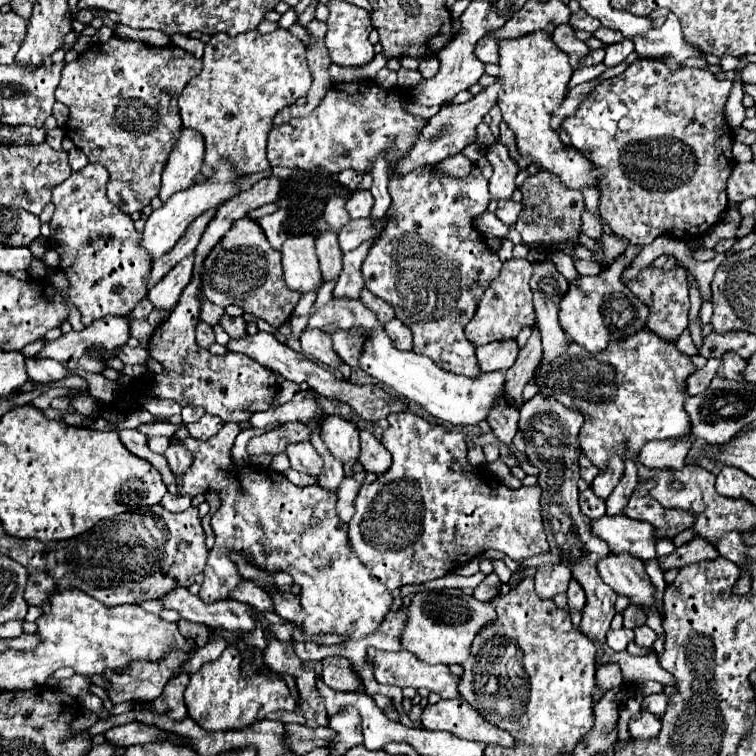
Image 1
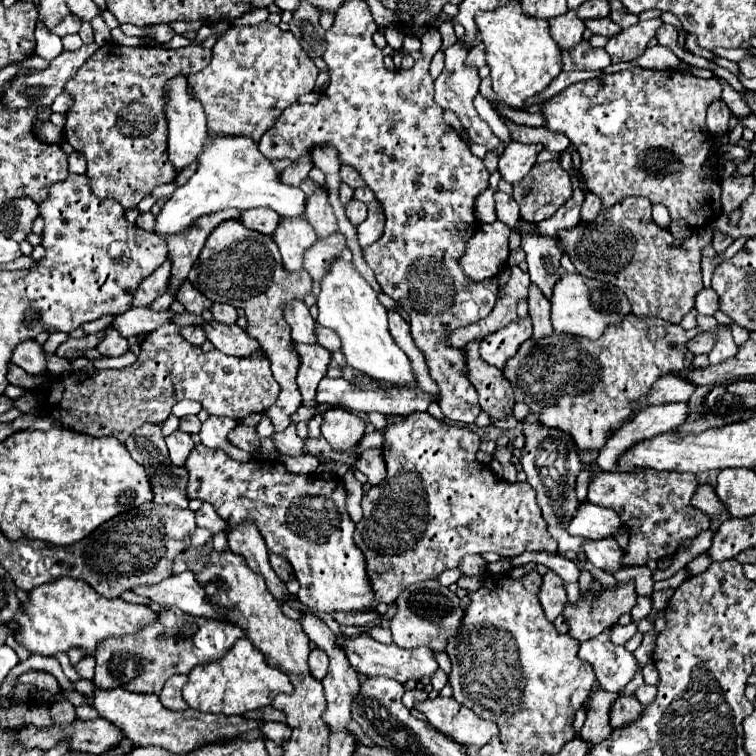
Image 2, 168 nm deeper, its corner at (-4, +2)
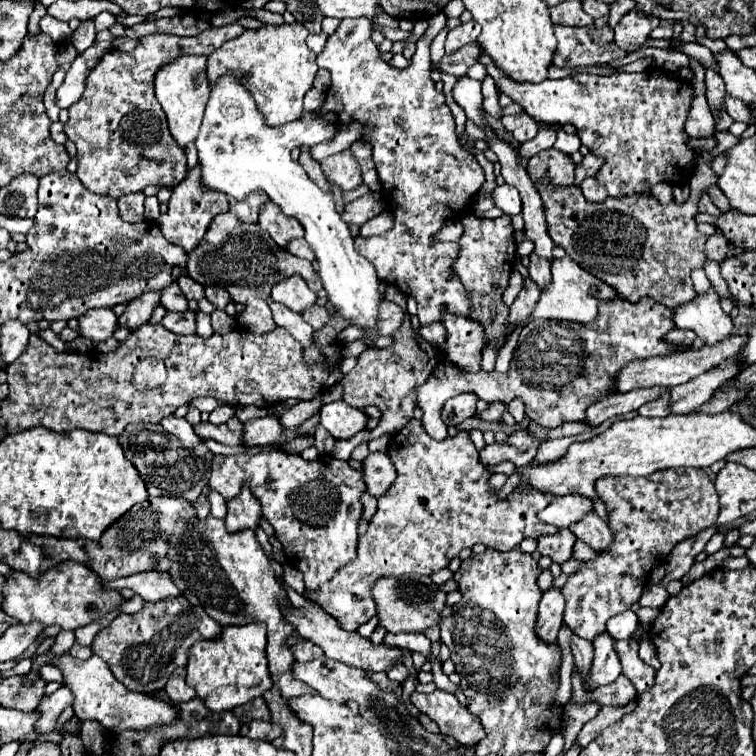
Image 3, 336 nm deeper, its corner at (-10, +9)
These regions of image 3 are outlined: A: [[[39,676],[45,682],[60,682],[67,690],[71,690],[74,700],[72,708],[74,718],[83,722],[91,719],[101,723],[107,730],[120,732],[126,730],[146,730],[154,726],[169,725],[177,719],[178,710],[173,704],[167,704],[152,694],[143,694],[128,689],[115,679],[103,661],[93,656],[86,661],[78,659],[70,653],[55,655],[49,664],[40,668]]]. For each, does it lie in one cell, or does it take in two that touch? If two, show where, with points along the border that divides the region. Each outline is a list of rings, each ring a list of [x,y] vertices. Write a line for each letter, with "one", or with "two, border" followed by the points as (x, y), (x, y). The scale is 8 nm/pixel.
A: two, border (49, 663), (62, 674), (62, 685)

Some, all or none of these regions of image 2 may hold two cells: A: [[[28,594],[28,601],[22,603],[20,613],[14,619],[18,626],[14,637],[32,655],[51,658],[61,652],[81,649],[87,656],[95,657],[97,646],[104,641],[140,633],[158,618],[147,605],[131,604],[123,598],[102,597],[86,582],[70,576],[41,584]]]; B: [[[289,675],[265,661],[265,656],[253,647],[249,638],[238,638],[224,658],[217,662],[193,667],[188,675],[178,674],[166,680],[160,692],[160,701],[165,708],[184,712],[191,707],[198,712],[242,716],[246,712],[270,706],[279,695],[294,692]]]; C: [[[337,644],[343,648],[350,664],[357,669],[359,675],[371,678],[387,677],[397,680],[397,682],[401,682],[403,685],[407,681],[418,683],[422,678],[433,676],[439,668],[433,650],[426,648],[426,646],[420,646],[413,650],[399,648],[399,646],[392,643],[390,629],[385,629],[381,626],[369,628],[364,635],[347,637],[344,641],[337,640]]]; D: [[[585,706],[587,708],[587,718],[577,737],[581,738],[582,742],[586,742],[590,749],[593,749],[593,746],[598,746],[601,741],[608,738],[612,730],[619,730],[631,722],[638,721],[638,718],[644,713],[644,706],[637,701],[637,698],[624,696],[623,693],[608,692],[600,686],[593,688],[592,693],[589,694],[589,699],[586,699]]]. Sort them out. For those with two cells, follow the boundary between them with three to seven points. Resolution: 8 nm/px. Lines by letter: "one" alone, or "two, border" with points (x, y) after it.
A: one
B: two, border (188, 675), (181, 694), (182, 699), (189, 706)
C: two, border (364, 635), (370, 635), (381, 642), (391, 643)
D: two, border (620, 693), (612, 704), (609, 715), (609, 725), (612, 729)

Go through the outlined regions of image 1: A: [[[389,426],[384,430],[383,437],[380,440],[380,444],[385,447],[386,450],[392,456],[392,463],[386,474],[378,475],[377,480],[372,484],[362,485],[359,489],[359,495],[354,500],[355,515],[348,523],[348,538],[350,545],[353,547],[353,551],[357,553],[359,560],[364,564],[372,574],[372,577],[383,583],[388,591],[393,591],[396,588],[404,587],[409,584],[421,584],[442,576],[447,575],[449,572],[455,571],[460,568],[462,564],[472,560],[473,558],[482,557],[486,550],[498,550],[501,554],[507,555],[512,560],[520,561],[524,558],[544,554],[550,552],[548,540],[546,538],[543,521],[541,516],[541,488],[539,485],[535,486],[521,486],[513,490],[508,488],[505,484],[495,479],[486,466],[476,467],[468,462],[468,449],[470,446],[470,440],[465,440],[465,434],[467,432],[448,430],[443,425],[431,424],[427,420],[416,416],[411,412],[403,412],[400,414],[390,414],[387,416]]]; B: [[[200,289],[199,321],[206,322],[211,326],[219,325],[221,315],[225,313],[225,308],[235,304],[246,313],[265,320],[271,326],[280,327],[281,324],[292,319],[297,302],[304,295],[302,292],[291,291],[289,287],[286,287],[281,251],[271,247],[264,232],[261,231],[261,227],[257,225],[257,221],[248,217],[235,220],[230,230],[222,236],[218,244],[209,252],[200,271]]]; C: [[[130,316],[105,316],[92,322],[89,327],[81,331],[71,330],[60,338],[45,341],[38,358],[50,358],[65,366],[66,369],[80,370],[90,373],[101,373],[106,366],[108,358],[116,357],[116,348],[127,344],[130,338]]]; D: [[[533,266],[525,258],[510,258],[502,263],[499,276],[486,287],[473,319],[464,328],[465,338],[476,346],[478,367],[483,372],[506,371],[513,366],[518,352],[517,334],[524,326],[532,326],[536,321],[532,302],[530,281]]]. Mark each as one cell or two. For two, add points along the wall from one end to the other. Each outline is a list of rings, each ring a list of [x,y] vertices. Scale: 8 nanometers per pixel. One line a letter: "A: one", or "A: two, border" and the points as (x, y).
A: one
B: two, border (201, 295), (213, 302), (224, 309)
C: one
D: two, border (514, 339), (498, 339), (476, 346)

